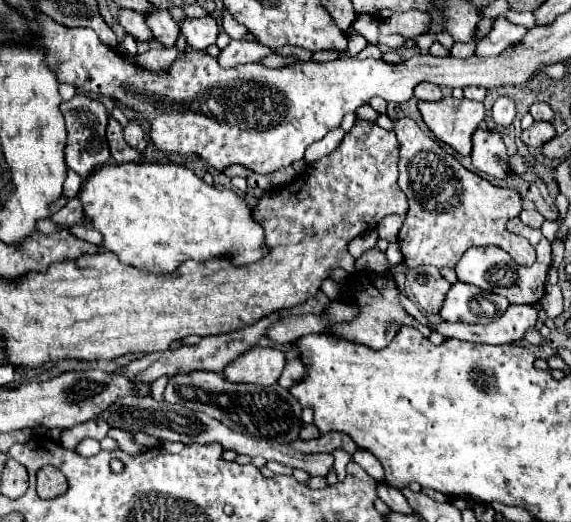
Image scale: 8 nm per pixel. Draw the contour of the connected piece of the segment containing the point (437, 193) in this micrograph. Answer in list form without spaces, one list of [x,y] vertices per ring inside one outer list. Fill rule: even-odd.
[[[411,118],[397,120],[395,134],[401,144],[399,186],[409,200],[409,212],[399,238],[407,268],[421,264],[455,268],[465,250],[489,244],[503,248],[519,264],[535,262],[533,246],[525,238],[507,232],[507,222],[523,212],[523,196],[517,190],[493,186],[489,180],[461,166],[457,158],[429,138]]]

